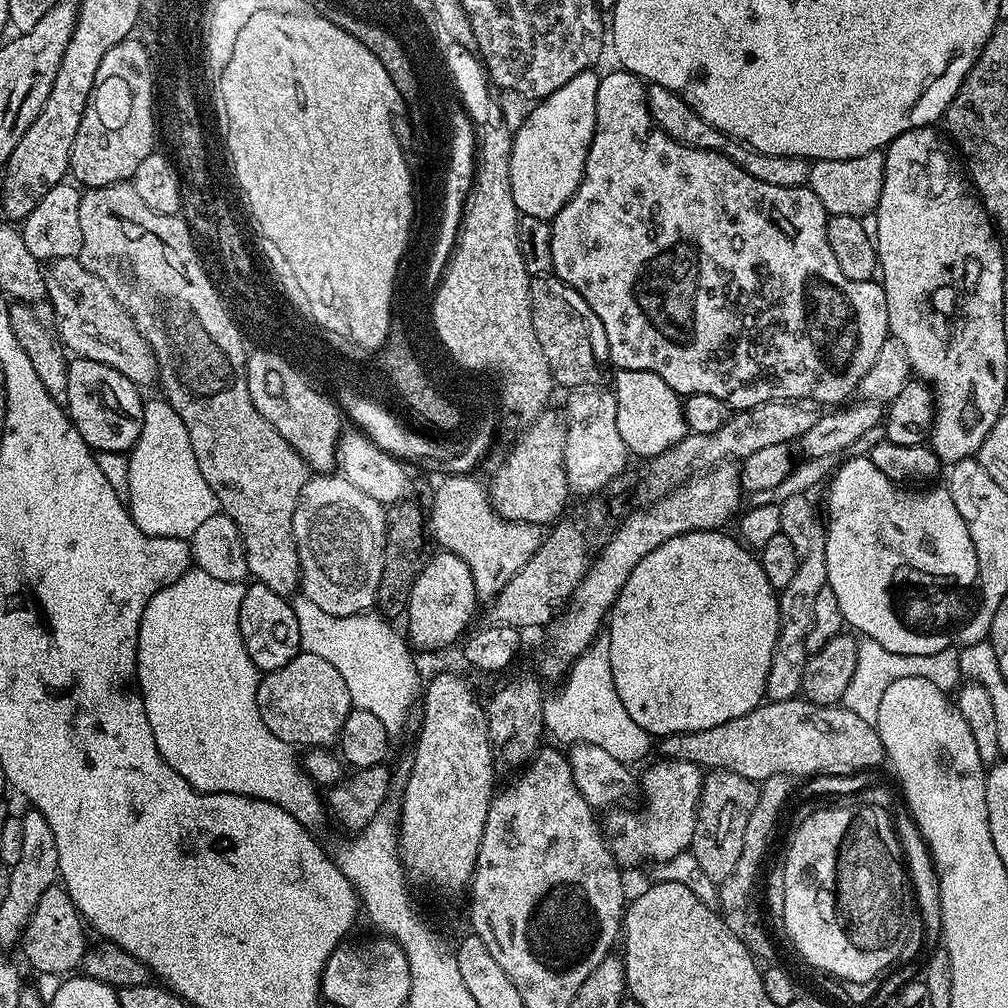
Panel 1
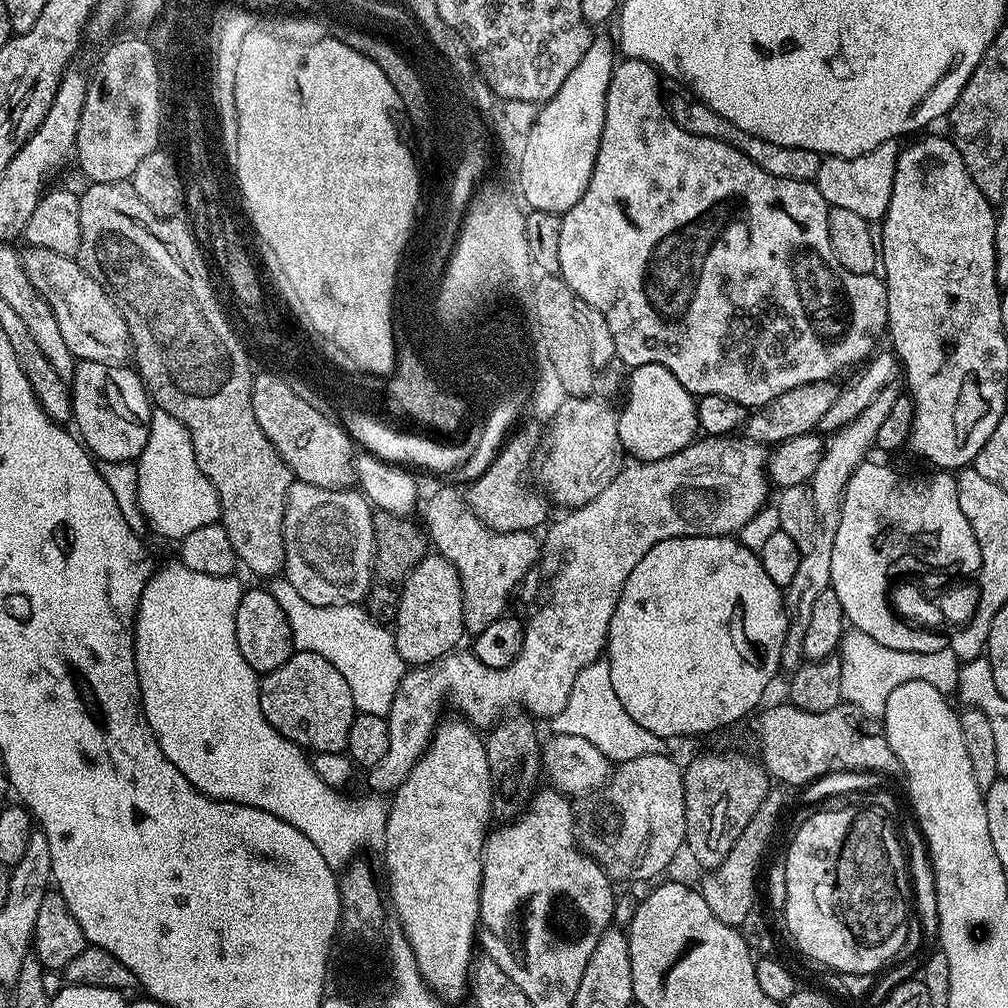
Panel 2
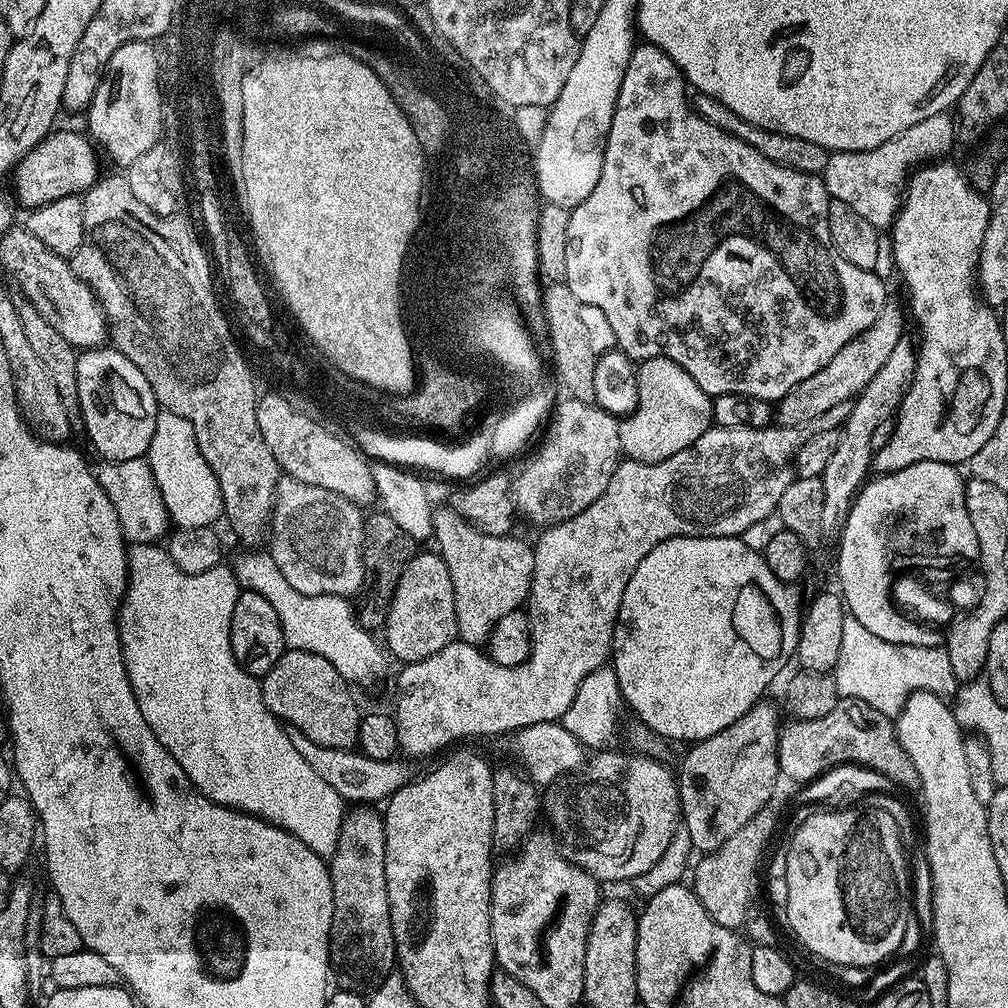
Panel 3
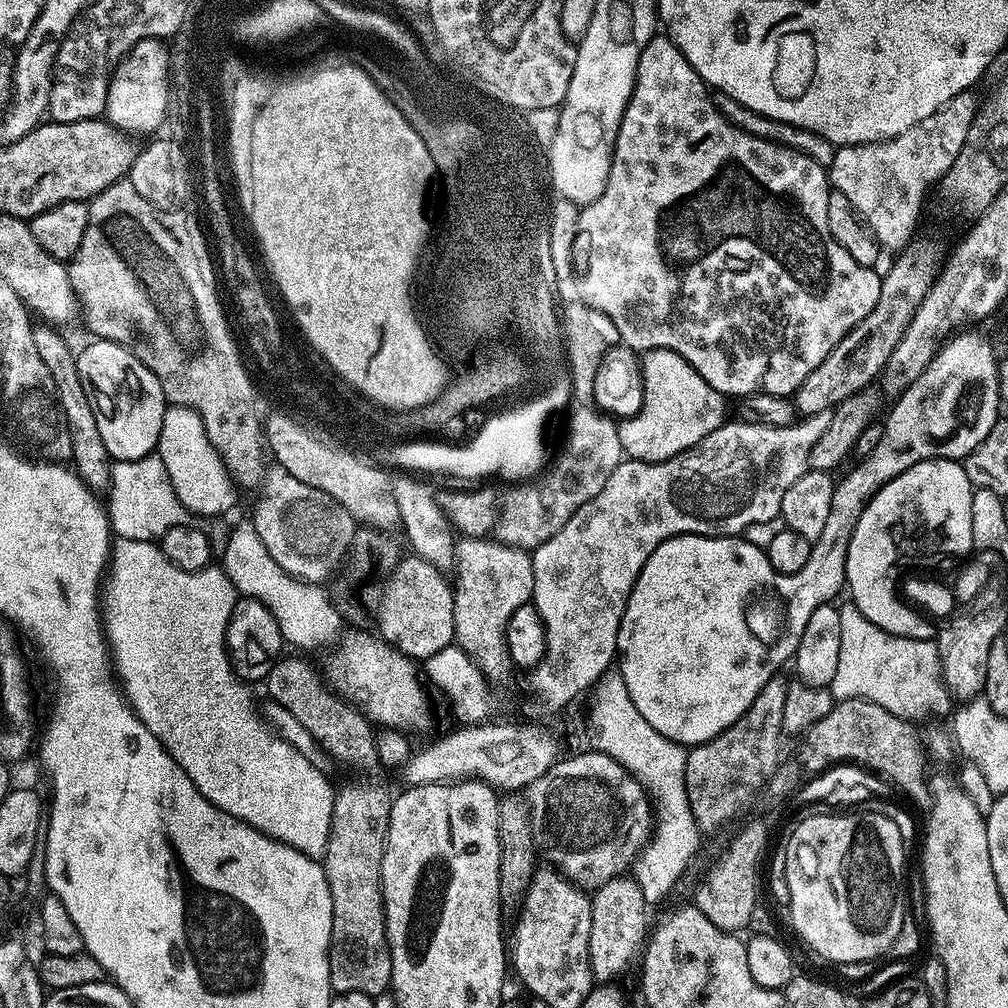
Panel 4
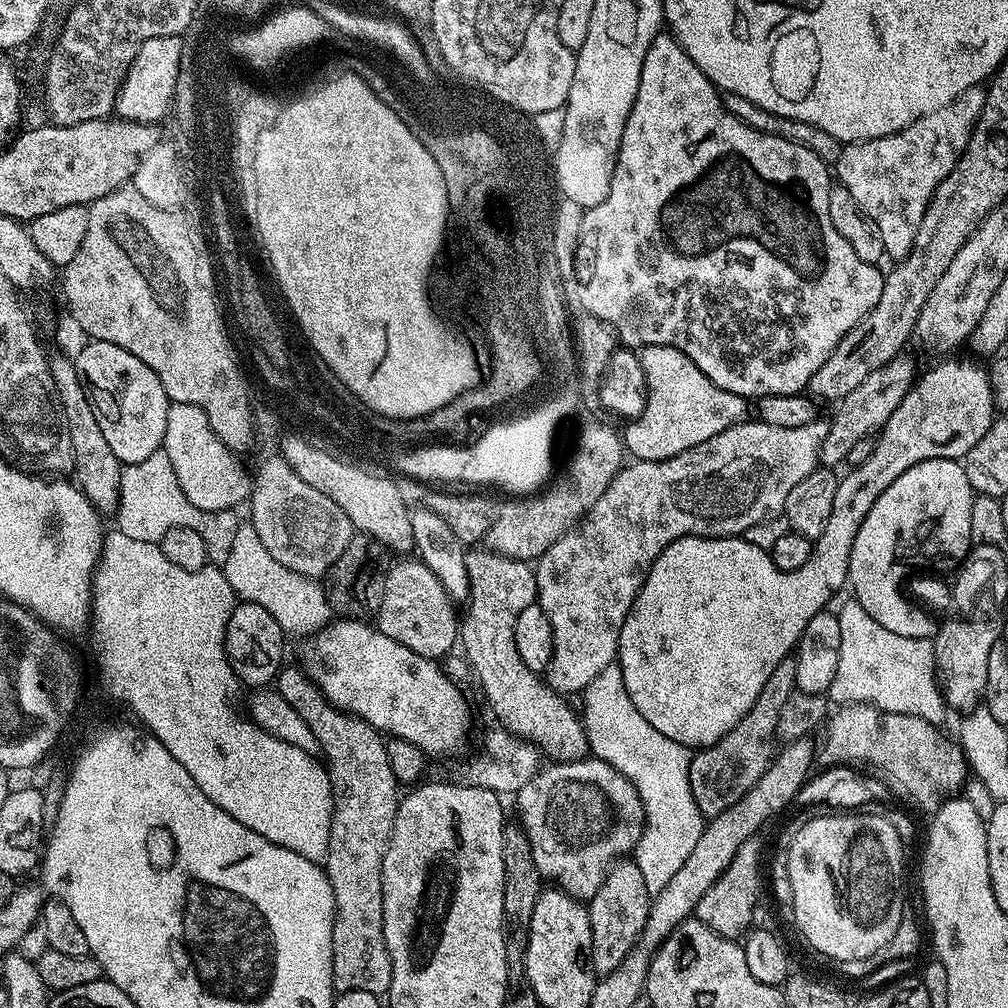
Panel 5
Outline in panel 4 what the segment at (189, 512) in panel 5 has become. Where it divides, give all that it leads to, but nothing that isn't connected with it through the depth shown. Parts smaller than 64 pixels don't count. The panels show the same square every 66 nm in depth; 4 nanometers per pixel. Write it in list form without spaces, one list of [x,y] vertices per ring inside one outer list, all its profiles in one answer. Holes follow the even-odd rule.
[[[159,455],[143,456],[137,460],[117,460],[106,489],[108,523],[122,540],[151,540],[159,542],[174,526],[185,523],[184,507],[178,502],[174,488],[162,466]]]

